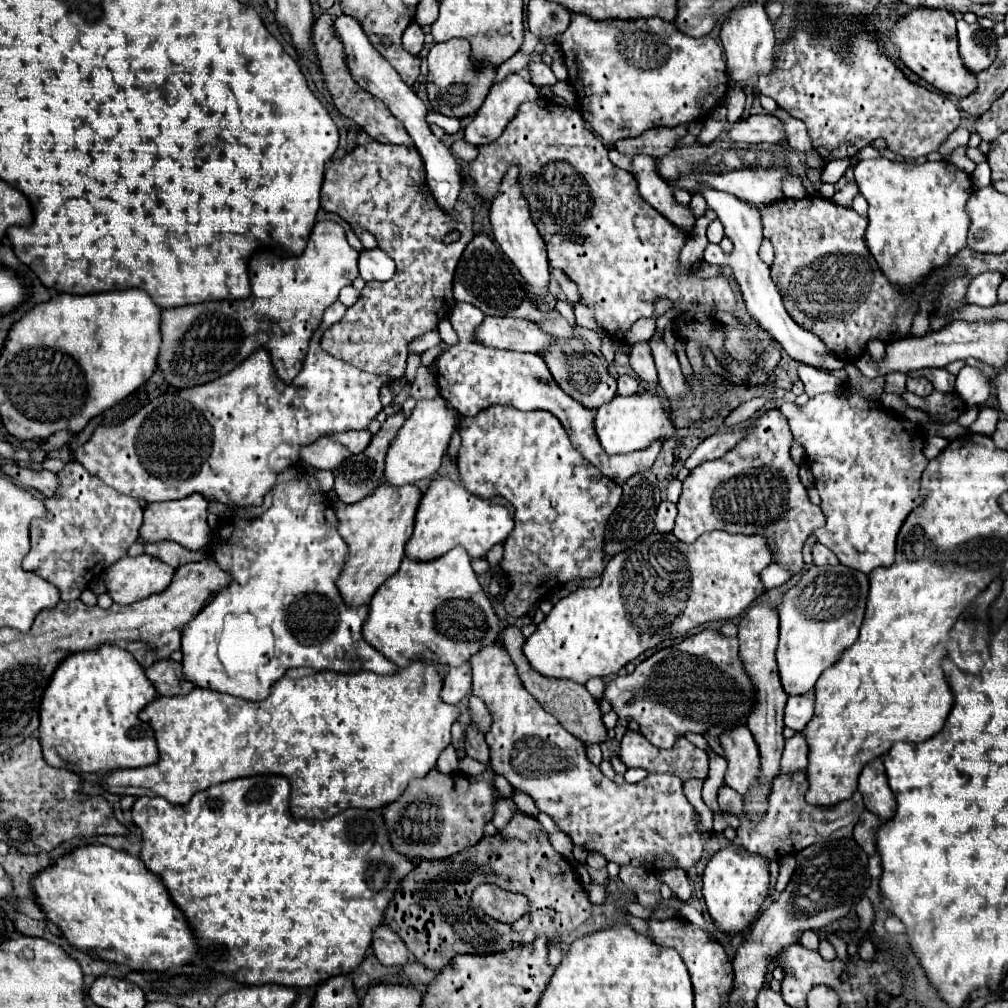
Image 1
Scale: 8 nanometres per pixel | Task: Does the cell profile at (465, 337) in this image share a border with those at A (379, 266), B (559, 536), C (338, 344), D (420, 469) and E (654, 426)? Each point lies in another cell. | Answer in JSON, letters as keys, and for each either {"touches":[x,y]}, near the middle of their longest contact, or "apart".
{"A":"apart","B":{"touches":[563,427]},"C":{"touches":[451,308]},"D":{"touches":[450,405]},"E":{"touches":[620,453]}}

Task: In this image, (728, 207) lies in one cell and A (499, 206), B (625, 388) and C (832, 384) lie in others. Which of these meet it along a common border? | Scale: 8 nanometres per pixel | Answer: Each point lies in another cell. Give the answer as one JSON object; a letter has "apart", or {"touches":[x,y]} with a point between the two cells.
{"A":"apart","B":"apart","C":{"touches":[813,365]}}

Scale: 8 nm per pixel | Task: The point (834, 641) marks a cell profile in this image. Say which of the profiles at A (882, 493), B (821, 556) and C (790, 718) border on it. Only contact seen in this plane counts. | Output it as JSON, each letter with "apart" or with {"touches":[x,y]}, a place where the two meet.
{"A":{"touches":[853,568]},"B":{"touches":[825,564]},"C":{"touches":[801,693]}}

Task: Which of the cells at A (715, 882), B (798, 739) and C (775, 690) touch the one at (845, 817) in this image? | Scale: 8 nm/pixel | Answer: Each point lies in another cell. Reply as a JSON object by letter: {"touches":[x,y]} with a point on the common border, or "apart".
{"A":{"touches":[750,851]},"B":{"touches":[793,770]},"C":{"touches":[766,799]}}

